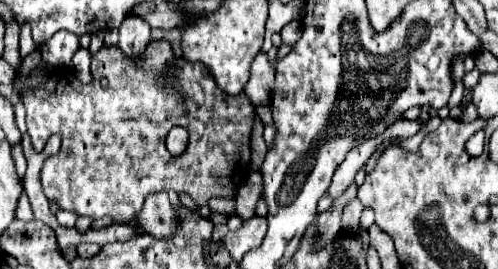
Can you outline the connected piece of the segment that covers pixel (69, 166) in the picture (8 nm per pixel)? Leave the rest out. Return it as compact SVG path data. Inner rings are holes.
M102 47L92 57L92 81L88 85L66 85L66 89L54 91L44 87L24 91L22 101L26 105L26 123L34 149L42 151L52 133L58 133L62 137L60 153L46 157L42 167L42 187L46 197L50 201L58 201L62 209L70 209L78 215L92 219L110 215L118 223L132 223L132 219L140 213L146 195L162 189L190 193L190 197L200 205L206 205L212 197L232 197L242 185L250 163L248 137L254 123L254 105L250 99L244 93L230 97L218 87L214 87L214 91L210 89L210 93L214 93L210 99L198 99L196 95L186 93L186 85L176 83L164 83L152 91L152 97L148 97L152 83L136 83L134 75L130 75L130 69L134 67L126 63L126 57L118 47ZM100 79L108 79L106 89L102 89ZM174 125L182 125L190 133L190 143L180 157L170 155L164 143L168 131Z

